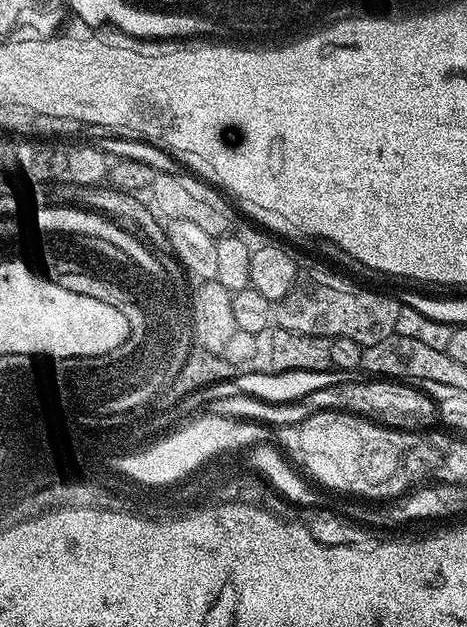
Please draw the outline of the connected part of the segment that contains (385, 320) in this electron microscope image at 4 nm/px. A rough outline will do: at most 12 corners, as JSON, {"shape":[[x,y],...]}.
{"shape":[[324,268],[275,301],[294,334],[394,335],[401,301]]}

